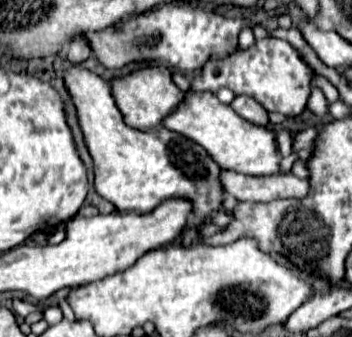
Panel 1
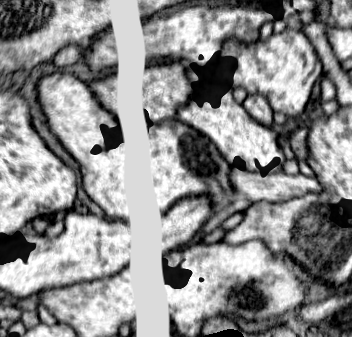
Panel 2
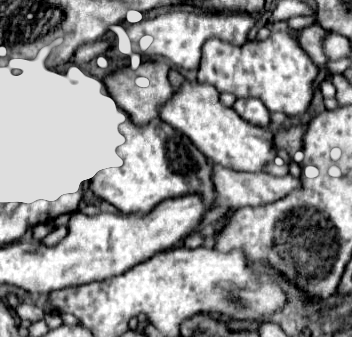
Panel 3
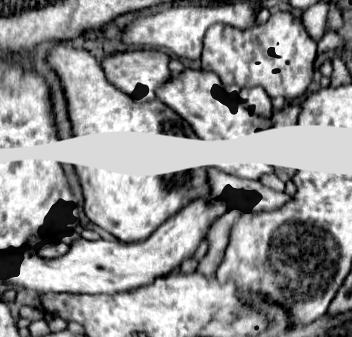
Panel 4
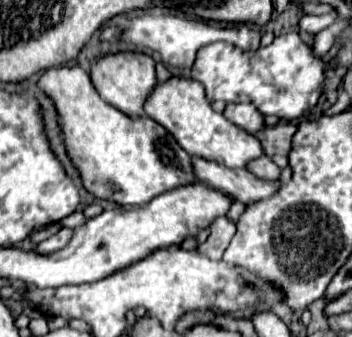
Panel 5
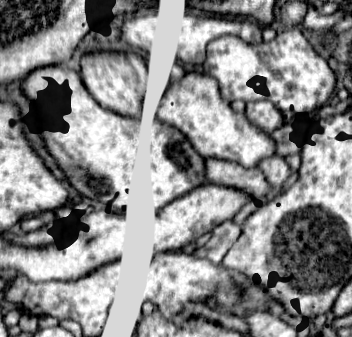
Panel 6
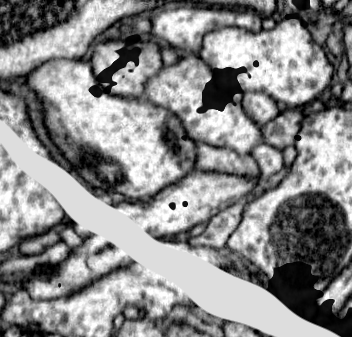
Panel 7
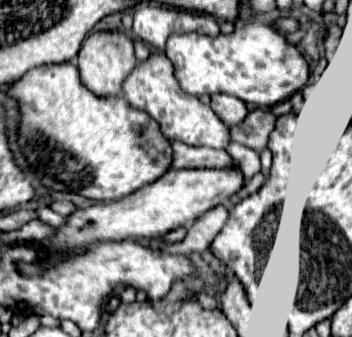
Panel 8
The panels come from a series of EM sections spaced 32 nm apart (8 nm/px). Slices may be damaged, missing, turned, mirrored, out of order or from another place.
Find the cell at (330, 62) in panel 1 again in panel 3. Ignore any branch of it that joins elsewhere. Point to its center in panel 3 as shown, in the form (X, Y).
(336, 47)

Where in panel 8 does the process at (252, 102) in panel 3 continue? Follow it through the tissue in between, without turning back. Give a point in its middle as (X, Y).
(230, 109)

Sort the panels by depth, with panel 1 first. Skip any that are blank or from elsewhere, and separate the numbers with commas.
1, 2, 3, 4, 5, 6, 7, 8

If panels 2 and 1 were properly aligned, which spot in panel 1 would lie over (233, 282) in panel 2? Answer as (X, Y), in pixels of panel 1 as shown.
(225, 287)

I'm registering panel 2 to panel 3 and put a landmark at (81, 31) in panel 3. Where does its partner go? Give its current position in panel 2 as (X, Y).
(70, 31)

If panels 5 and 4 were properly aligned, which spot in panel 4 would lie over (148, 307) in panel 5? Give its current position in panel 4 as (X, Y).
(149, 329)

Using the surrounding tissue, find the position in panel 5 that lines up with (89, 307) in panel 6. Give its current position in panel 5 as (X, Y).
(102, 310)

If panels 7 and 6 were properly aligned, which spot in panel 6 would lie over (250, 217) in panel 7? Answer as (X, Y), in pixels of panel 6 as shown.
(251, 230)

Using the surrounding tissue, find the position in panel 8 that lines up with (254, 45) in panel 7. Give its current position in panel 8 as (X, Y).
(214, 48)

